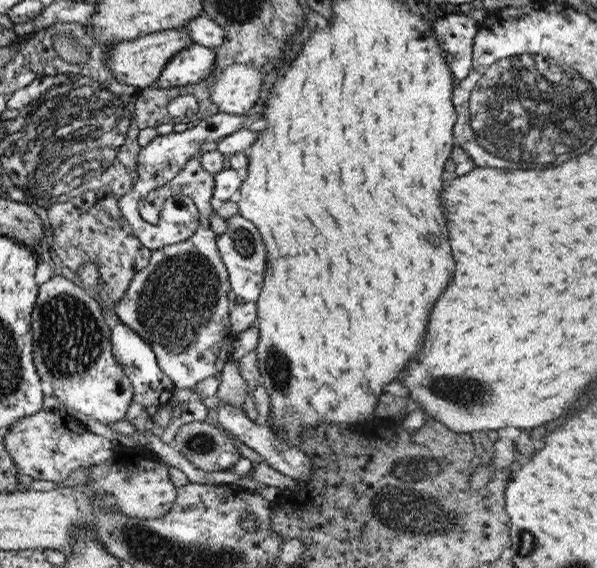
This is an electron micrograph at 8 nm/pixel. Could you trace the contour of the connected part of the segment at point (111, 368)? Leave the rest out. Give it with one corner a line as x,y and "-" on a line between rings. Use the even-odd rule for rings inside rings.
56,275
40,285
32,312
33,360
41,381
50,383
54,394
68,412
79,411
100,423
126,417
133,398
130,379
112,351
110,327
89,291
66,277

